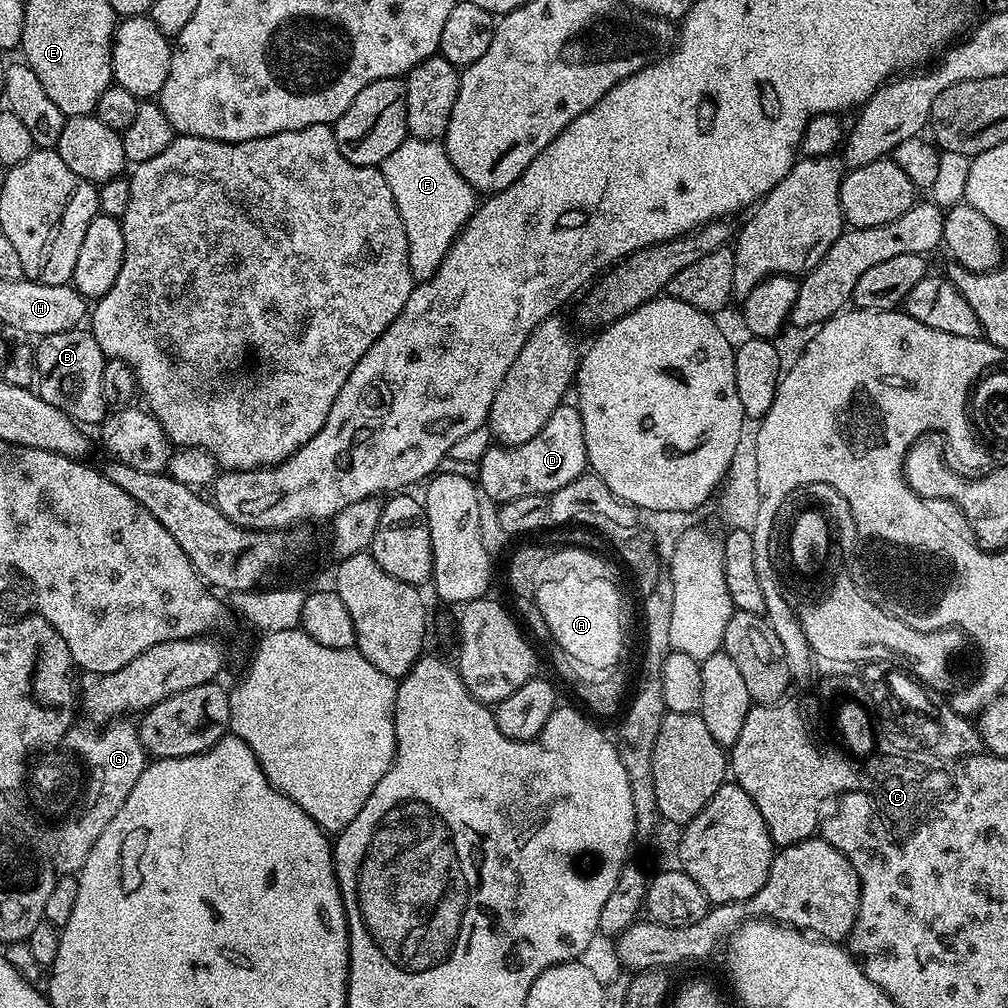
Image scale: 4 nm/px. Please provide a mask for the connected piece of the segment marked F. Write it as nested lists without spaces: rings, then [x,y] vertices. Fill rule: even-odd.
[[[406,139],[379,169],[386,178],[386,186],[390,186],[390,194],[394,194],[398,214],[404,223],[412,279],[416,282],[428,280],[438,266],[442,266],[457,234],[476,212],[478,193],[454,168],[440,140]]]

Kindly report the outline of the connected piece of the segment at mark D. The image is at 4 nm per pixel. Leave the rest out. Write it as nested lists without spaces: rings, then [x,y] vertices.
[[[565,402],[559,404],[550,414],[546,426],[530,438],[530,442],[522,442],[515,446],[489,446],[479,460],[480,474],[478,487],[485,497],[496,500],[497,505],[510,502],[514,498],[523,496],[548,496],[556,492],[566,482],[574,482],[574,478],[585,475],[589,467],[588,455],[586,454],[586,438],[582,430],[582,418],[580,409],[575,403]]]

